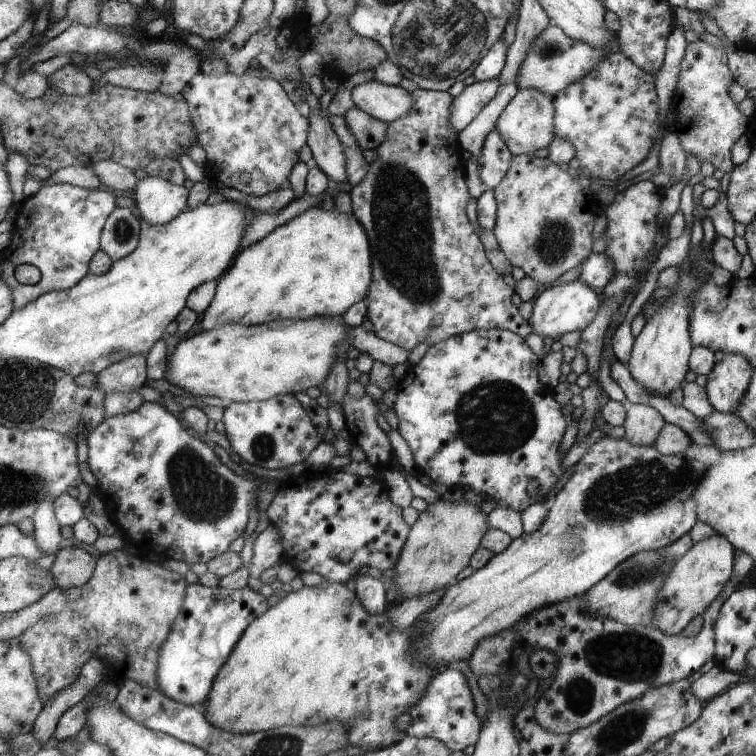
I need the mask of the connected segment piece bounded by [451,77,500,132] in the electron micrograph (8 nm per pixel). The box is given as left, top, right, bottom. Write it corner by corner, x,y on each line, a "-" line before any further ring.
499,78
476,81
471,86
464,88
462,94
456,96
452,102
452,128
461,132
480,114
482,110
498,92

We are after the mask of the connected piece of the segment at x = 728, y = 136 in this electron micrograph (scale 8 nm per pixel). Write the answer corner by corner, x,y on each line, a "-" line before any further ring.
698,39
686,44
680,68
670,107
675,118
669,130
677,134
686,155
695,155
700,162
710,162
725,173
732,172
732,146
747,133
750,118
742,114
739,103
732,98
735,75
728,66
726,52

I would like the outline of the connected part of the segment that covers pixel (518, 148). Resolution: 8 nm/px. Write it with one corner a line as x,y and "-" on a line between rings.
526,88
526,90
518,90
516,96
510,100
508,106
500,114
495,126
513,156
522,154
532,156
538,150
551,145
556,137
555,118
554,95
538,92
534,88

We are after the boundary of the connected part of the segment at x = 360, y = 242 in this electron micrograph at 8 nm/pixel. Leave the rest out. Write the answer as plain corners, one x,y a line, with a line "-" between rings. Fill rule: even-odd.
312,206
300,212
296,218
274,228
262,240
241,249
231,269
219,279
214,299
204,312
202,329
212,330
222,324
238,322
242,325
258,325
279,320
308,320
308,318
334,318
343,316
348,308
367,298
372,284
372,248
367,231
353,212
324,211

